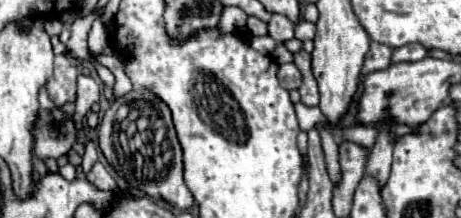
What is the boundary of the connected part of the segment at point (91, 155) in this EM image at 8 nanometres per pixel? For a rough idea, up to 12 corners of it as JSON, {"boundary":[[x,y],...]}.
{"boundary":[[88,141],[84,151],[84,173],[92,169],[98,159],[96,145]]}

